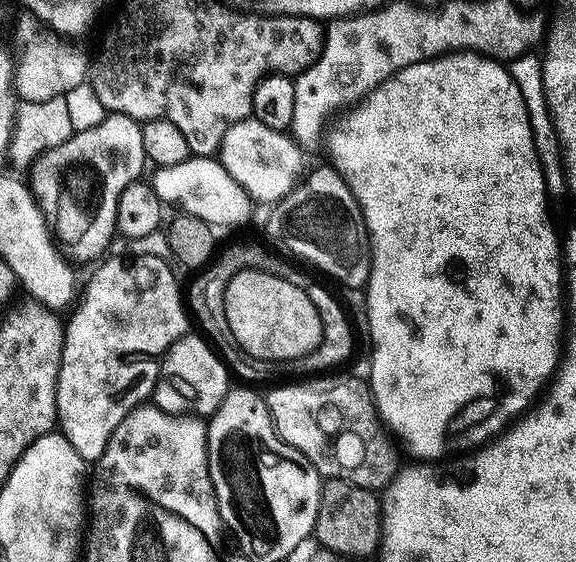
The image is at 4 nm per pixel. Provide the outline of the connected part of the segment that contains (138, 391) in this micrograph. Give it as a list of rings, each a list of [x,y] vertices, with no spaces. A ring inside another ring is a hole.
[[[156,256],[149,260],[107,260],[99,265],[101,268],[93,274],[92,281],[85,288],[80,305],[78,300],[71,309],[72,317],[66,320],[60,377],[56,383],[56,418],[59,431],[70,442],[70,446],[78,450],[85,462],[99,460],[122,418],[141,407],[147,401],[144,399],[155,390],[158,368],[157,365],[155,368],[154,365],[147,364],[144,356],[163,357],[170,345],[189,331],[189,317],[182,299],[182,288],[176,285],[171,263],[168,265]]]

